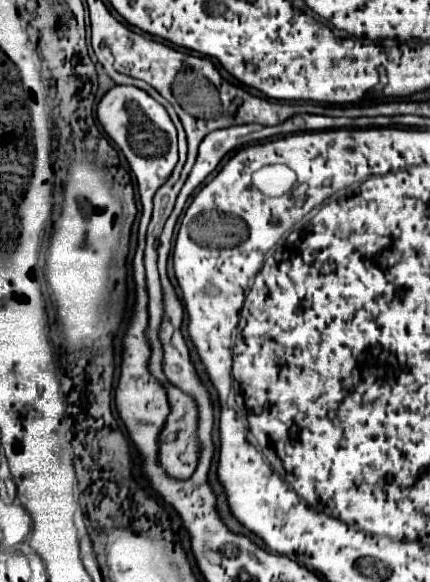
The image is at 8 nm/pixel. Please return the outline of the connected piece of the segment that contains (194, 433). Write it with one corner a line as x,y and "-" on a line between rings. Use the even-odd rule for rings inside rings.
170,383
170,419
166,421
166,427
162,431
162,447
160,447
160,459
162,459
162,467
166,467
168,475
172,477
182,477
188,479
196,467
198,467
198,459
202,453
202,445
198,439
198,405
196,399
192,399
186,391
178,389
174,383

